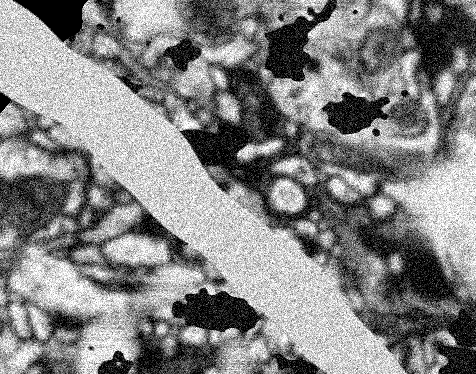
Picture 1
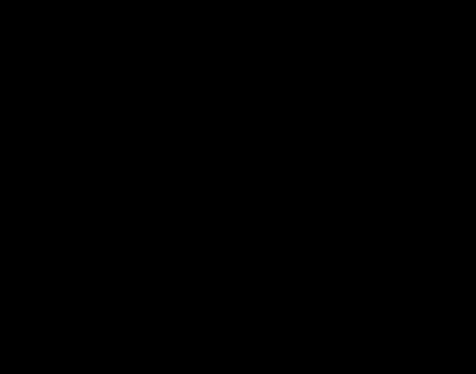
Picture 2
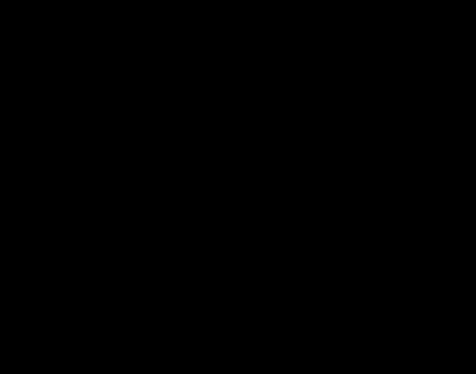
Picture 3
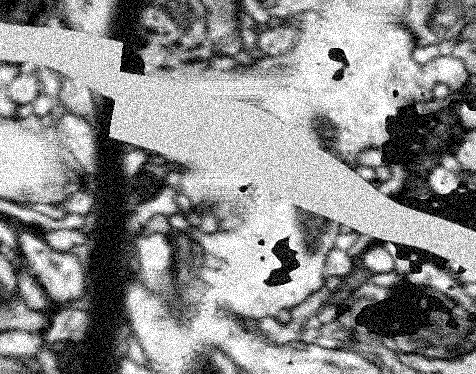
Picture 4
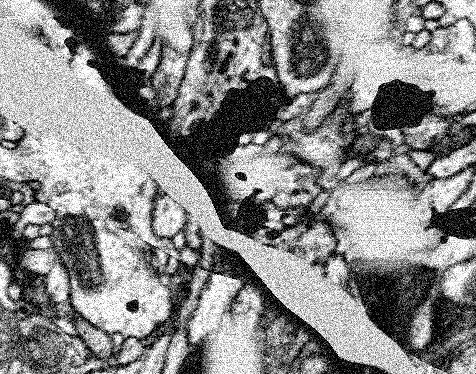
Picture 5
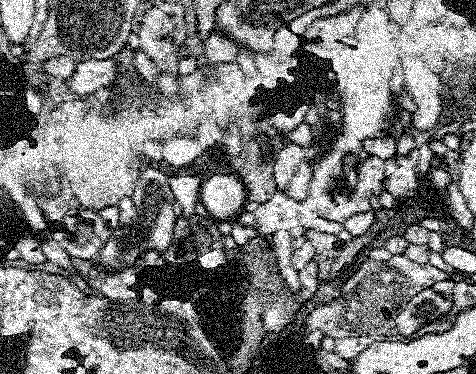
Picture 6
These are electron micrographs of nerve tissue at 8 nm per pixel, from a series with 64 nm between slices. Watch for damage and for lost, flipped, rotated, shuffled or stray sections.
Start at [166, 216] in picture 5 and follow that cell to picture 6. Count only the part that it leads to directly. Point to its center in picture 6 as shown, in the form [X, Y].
[299, 188]

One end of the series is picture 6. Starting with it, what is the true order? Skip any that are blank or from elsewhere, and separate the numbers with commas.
6, 1, 4, 5

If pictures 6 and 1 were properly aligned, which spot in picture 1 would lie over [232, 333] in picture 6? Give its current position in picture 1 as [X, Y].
[418, 277]

